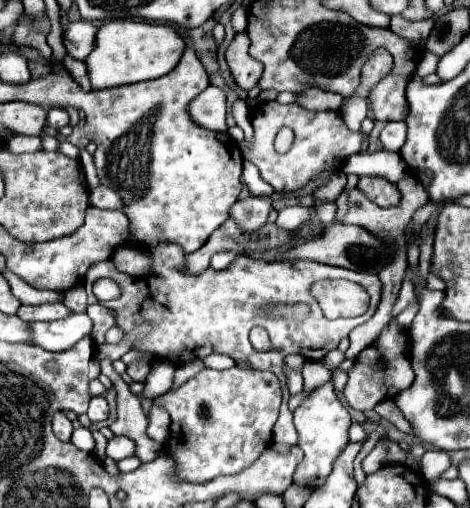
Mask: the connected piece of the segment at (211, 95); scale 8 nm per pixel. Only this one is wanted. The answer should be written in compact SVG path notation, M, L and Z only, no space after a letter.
M209 85L195 101L189 105L191 117L197 125L211 131L225 131L225 93L223 89Z

